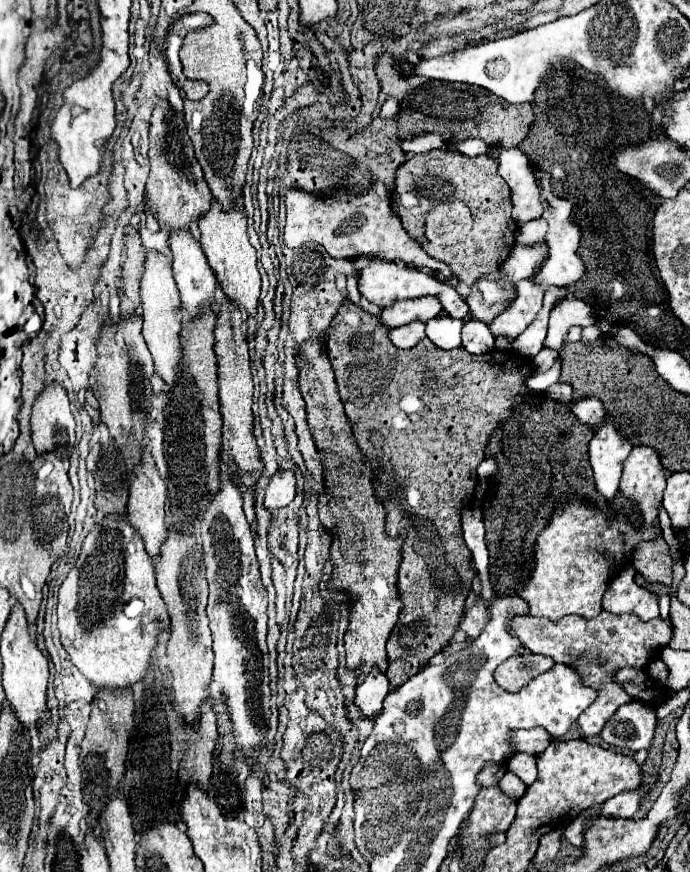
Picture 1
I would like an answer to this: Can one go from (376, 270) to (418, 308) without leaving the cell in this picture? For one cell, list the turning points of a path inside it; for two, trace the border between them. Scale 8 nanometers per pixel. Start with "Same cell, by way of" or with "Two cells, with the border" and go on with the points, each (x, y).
Two cells, with the border (383, 308), (390, 307), (395, 301), (398, 300), (418, 299)

